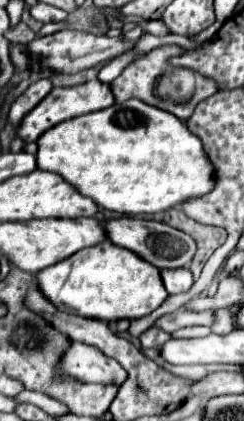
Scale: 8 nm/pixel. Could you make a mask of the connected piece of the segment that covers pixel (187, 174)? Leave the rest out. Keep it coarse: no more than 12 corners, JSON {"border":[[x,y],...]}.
{"border":[[141,100],[65,120],[37,164],[99,208],[213,190],[183,120]]}

